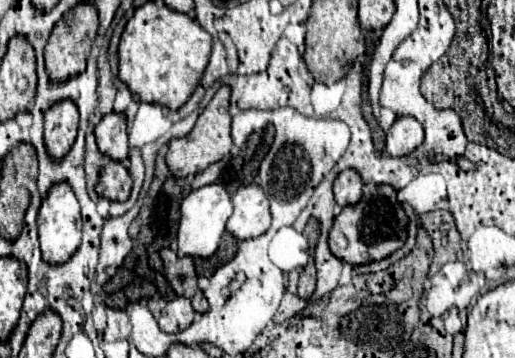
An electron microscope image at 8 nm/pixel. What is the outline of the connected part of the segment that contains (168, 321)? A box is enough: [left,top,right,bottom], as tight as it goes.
[158,296,196,332]

